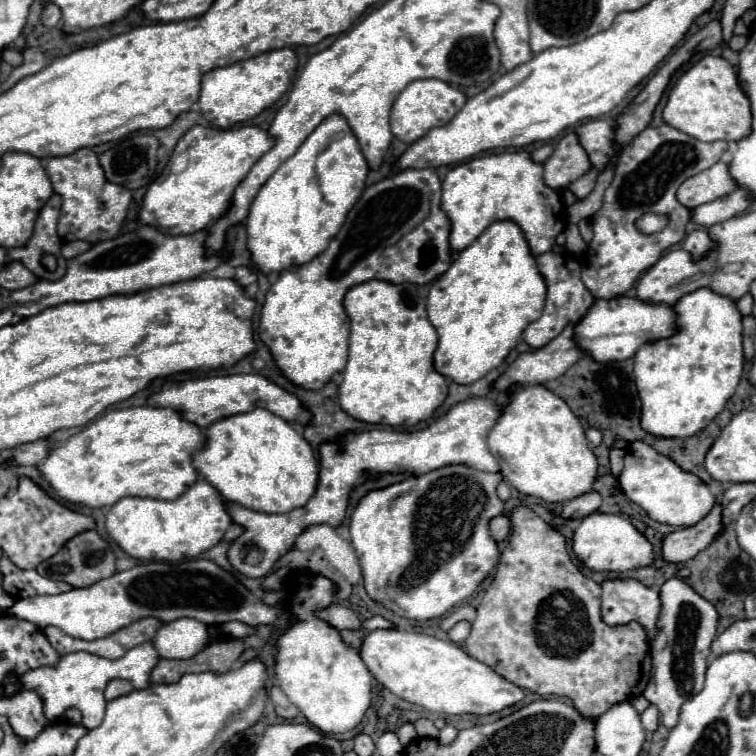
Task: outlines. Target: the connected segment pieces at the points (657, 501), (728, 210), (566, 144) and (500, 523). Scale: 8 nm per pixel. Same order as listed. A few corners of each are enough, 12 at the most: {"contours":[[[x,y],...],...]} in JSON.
{"contours":[[[631,442],[617,480],[651,520],[697,524],[715,504],[695,474]],[[733,190],[691,210],[691,222],[713,226],[753,204],[747,190]],[[569,132],[543,164],[545,184],[563,190],[591,168]],[[507,516],[491,520],[491,534],[497,542],[509,536],[511,522]]]}

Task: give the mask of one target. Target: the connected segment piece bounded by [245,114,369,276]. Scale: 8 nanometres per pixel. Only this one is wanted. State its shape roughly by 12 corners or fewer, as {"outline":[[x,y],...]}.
{"outline":[[323,120],[261,186],[245,228],[265,276],[319,256],[369,168]]}

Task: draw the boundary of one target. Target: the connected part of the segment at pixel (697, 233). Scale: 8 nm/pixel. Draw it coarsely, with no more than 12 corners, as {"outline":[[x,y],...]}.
{"outline":[[693,230],[683,248],[693,256],[703,256],[711,248],[707,230]]}

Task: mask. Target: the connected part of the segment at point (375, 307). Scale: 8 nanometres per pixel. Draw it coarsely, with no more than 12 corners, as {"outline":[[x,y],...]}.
{"outline":[[367,280],[341,408],[369,424],[433,416],[447,380],[415,284]]}

